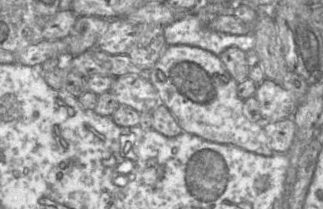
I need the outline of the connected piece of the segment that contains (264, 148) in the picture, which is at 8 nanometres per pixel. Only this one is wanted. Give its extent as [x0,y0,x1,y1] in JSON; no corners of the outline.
[144,45,275,156]

